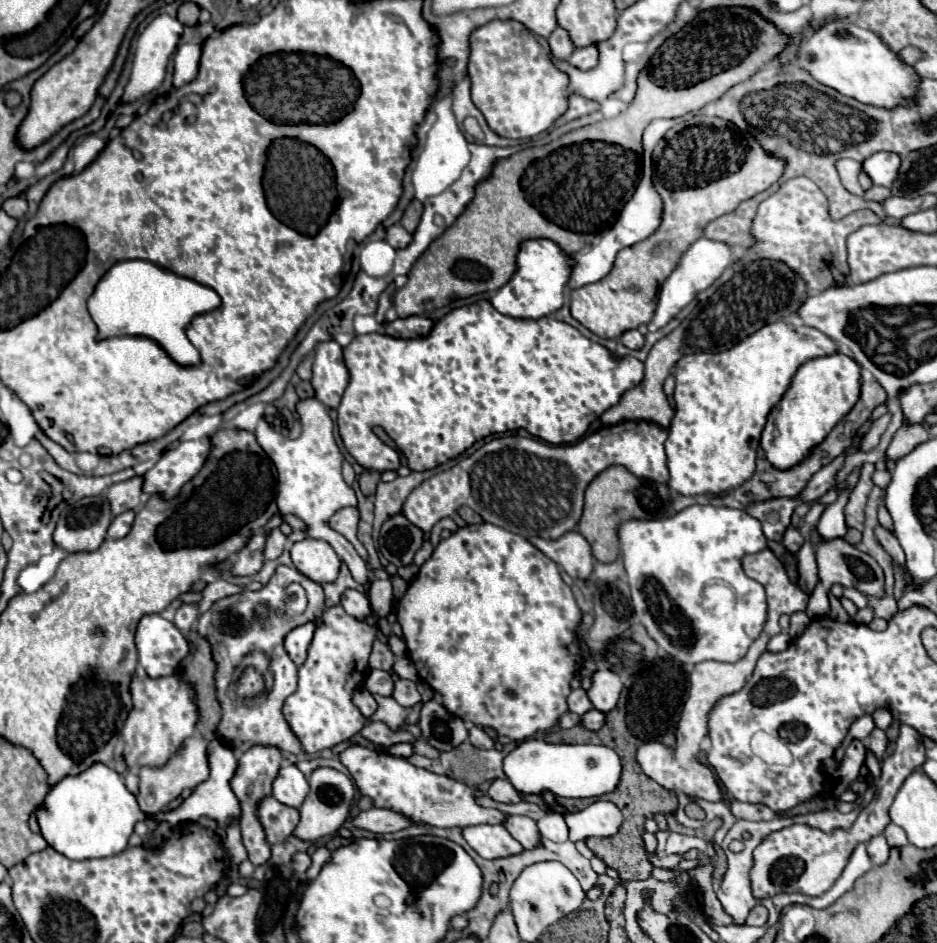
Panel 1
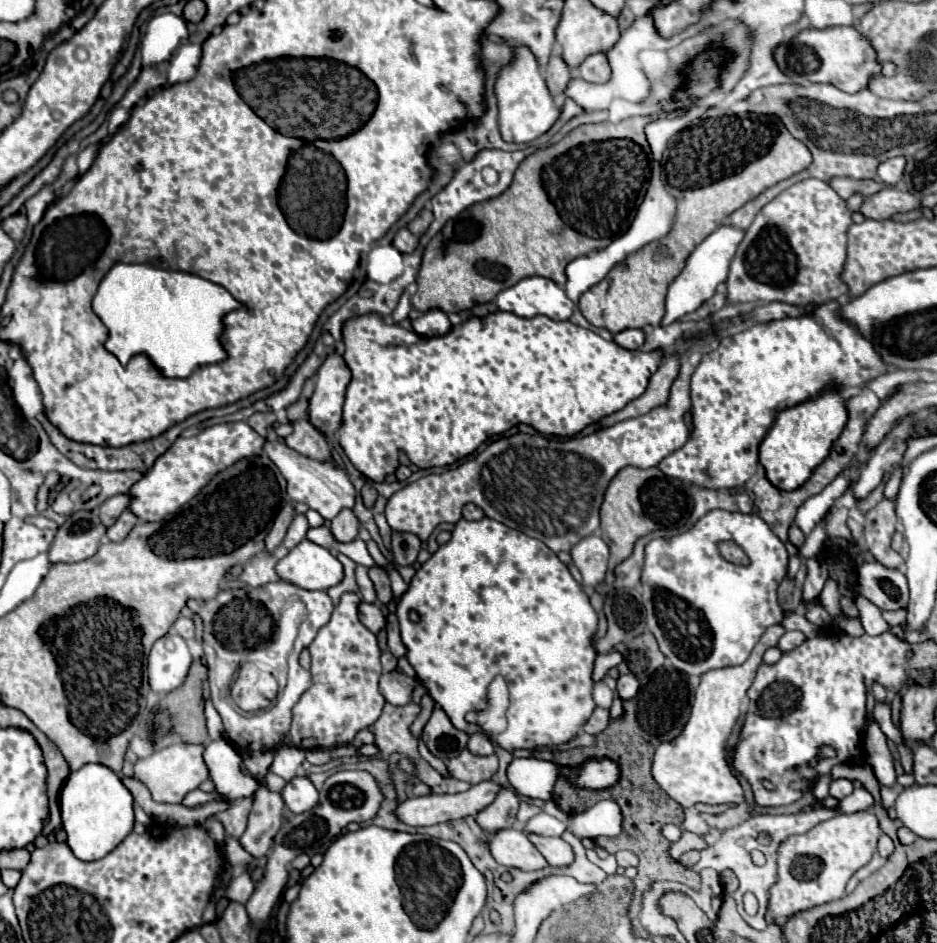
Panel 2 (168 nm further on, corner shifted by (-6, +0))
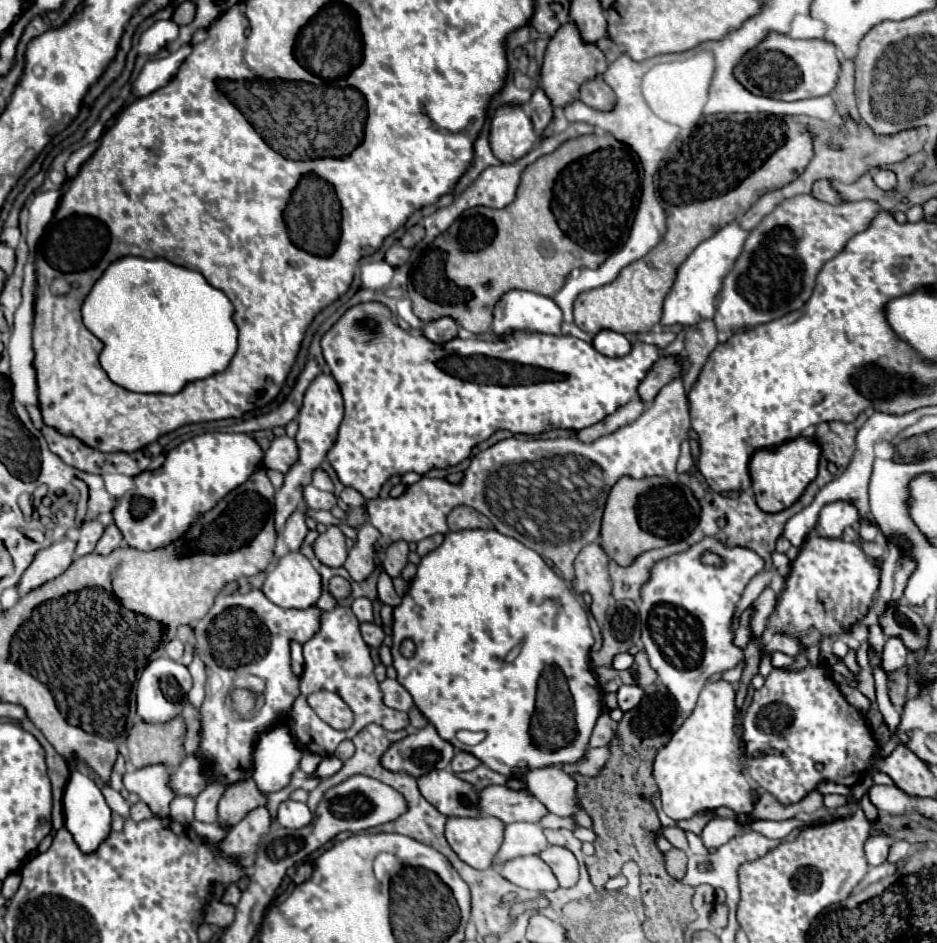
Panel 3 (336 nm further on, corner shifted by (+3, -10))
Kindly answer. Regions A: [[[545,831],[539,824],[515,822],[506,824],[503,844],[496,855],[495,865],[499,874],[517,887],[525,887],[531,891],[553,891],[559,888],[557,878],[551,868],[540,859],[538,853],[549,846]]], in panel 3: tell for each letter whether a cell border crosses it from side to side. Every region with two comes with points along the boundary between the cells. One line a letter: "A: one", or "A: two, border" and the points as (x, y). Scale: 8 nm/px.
A: two, border (537, 855), (523, 854), (514, 856), (506, 859), (498, 867)

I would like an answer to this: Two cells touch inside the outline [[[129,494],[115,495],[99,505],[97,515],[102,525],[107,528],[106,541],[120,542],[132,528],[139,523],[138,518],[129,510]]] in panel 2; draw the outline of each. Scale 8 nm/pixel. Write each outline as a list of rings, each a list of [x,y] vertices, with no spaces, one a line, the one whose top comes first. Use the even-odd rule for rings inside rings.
[[[129,494],[115,495],[99,505],[97,515],[104,527],[109,528],[118,520],[120,514],[130,506]]]
[[[127,508],[120,514],[118,520],[114,522],[114,525],[106,530],[106,541],[120,542],[126,540],[126,537],[132,528],[138,524],[138,518],[134,516],[134,513]]]

